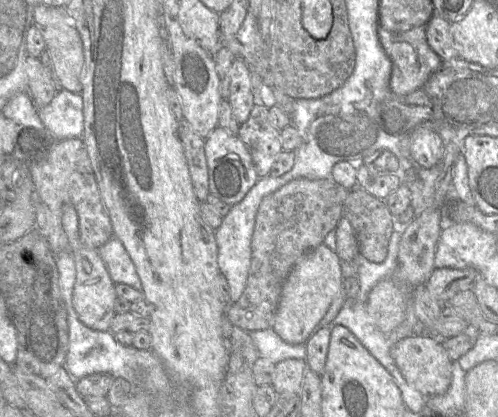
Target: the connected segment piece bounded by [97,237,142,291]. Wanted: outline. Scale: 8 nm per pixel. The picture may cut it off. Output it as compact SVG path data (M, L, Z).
M110 238L97 251L114 284L124 283L138 291L142 290L135 265L119 239Z

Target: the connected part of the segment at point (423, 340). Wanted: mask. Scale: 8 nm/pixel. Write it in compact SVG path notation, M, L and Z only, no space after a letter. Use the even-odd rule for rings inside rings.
M472 324L457 336L441 341L426 334L412 335L399 340L391 353L407 383L425 398L442 395L448 389L452 377L452 362L456 362L476 343L479 330Z

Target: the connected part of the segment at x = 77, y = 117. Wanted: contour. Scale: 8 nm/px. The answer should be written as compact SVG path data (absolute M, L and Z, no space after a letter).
M63 88L57 91L48 105L38 108L38 113L43 124L54 137L81 138L84 130L81 93Z

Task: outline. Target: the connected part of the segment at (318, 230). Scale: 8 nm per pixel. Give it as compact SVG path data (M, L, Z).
M331 178L310 180L294 179L277 191L265 196L261 201L251 240L251 264L245 289L241 297L225 312L225 320L247 332L265 330L272 327L278 307L282 286L293 267L308 253L323 243L327 234L335 230L343 217L342 204L336 196L338 184Z

